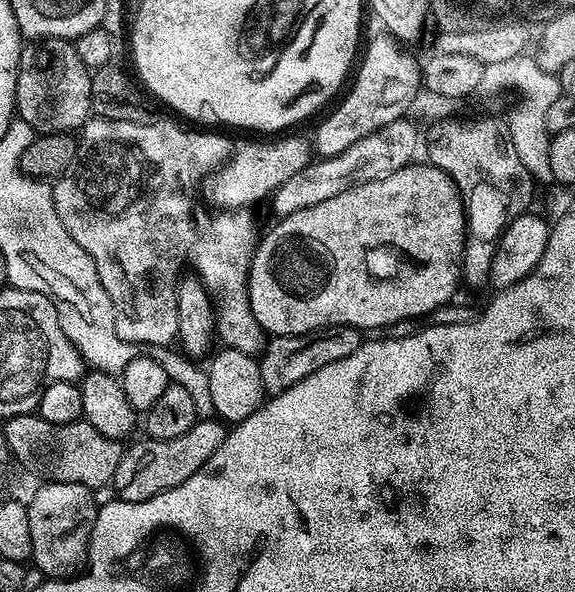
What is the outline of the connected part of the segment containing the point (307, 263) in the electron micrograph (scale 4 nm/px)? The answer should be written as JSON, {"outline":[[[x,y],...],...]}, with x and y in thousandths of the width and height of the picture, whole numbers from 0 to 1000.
{"outline":[[[736,275],[706,279],[689,296],[675,296],[675,302],[654,302],[631,313],[616,313],[610,319],[591,323],[591,329],[577,329],[577,336],[563,336],[563,343],[550,343],[543,350],[529,350],[522,356],[480,373],[480,380],[464,394],[463,402],[447,409],[435,436],[435,465],[431,486],[435,492],[435,524],[445,532],[445,546],[470,569],[499,569],[523,563],[548,563],[551,556],[569,556],[579,549],[610,549],[624,559],[657,556],[663,549],[685,549],[690,542],[706,542],[711,535],[734,535],[753,530],[757,522],[781,515],[791,507],[790,493],[800,483],[803,466],[803,429],[810,424],[809,350],[803,331],[783,297],[758,280]]]}

